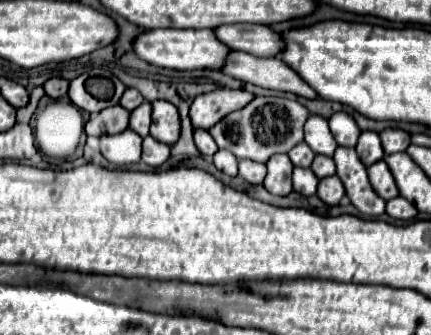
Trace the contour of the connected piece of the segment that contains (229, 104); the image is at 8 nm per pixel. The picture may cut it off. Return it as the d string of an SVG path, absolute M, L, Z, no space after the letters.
M217 88L209 94L201 94L193 100L191 106L191 122L195 128L209 130L215 126L215 122L223 120L227 114L241 110L247 106L255 94L247 90L229 90L229 88Z

